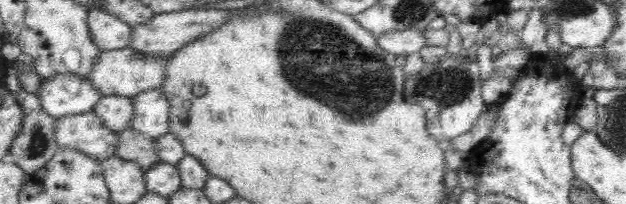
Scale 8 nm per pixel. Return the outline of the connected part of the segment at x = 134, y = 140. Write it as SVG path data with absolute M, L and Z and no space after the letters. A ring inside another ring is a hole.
M129 127L118 132L118 138L120 144L114 151L115 157L138 163L144 170L160 161L152 136Z

